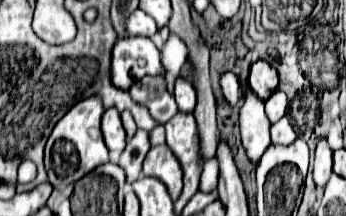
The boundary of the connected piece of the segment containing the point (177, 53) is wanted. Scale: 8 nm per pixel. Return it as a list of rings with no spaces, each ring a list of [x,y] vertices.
[[[170,33],[161,50],[161,61],[165,68],[167,89],[173,94],[175,81],[186,62],[188,50],[185,43],[175,34]]]

